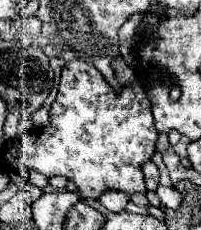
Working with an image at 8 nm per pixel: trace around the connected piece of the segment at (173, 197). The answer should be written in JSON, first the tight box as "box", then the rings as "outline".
{"box":[157,187,183,209],"outline":[[[159,187],[157,189],[157,195],[159,195],[159,199],[161,199],[161,203],[165,205],[165,207],[169,207],[169,209],[177,209],[179,205],[181,205],[181,201],[183,201],[183,195],[181,195],[181,191],[177,191],[175,187]]]}

